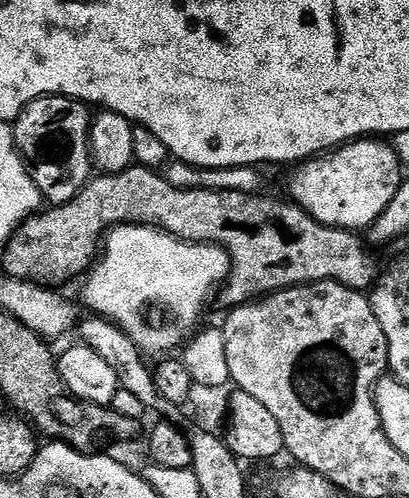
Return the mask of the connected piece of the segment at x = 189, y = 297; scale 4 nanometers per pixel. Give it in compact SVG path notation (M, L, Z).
M120 224L106 233L105 242L106 238L107 245L104 248L102 245L101 255L86 273L87 281L83 284L83 300L91 307L88 309L94 315L103 316L121 328L143 354L165 352L171 349L179 338L177 331L163 324L150 324L143 317L147 308L156 308L159 312L167 311L177 321L187 326L200 316L205 298L212 286L230 273L230 257L216 244L180 240L178 237L171 236L167 232L160 232L158 228L145 224Z

